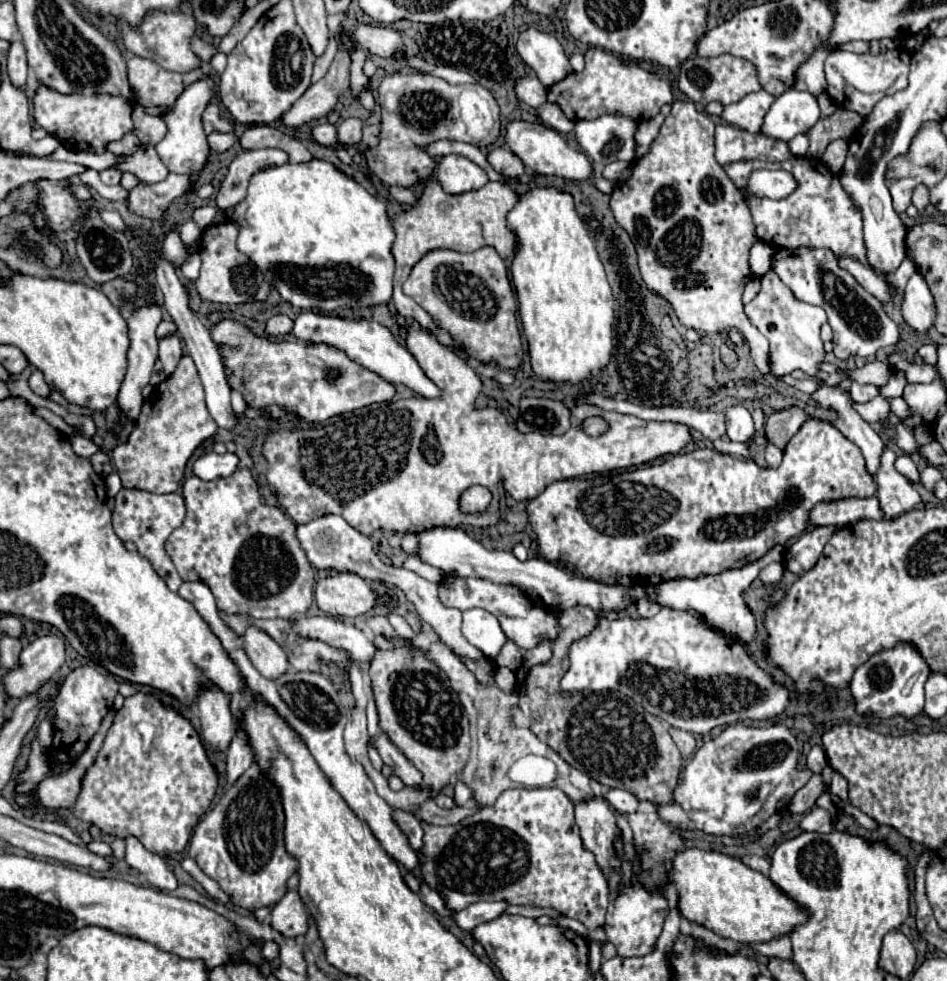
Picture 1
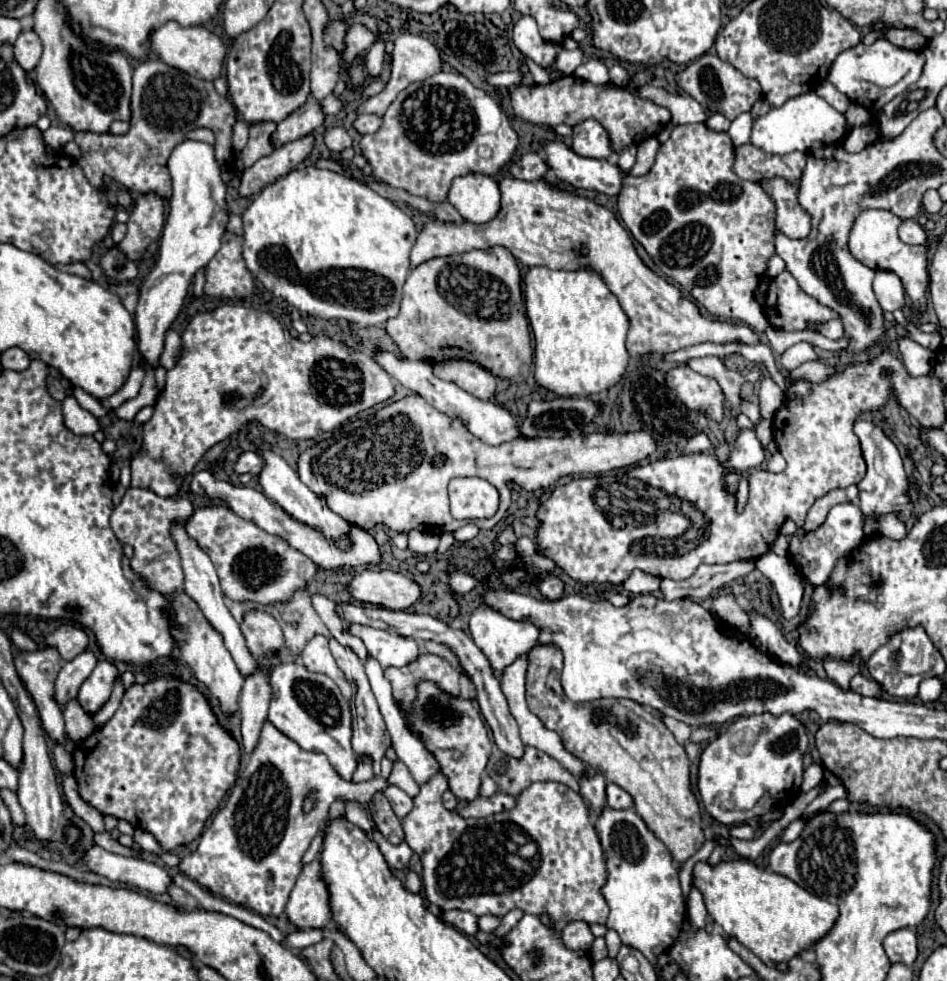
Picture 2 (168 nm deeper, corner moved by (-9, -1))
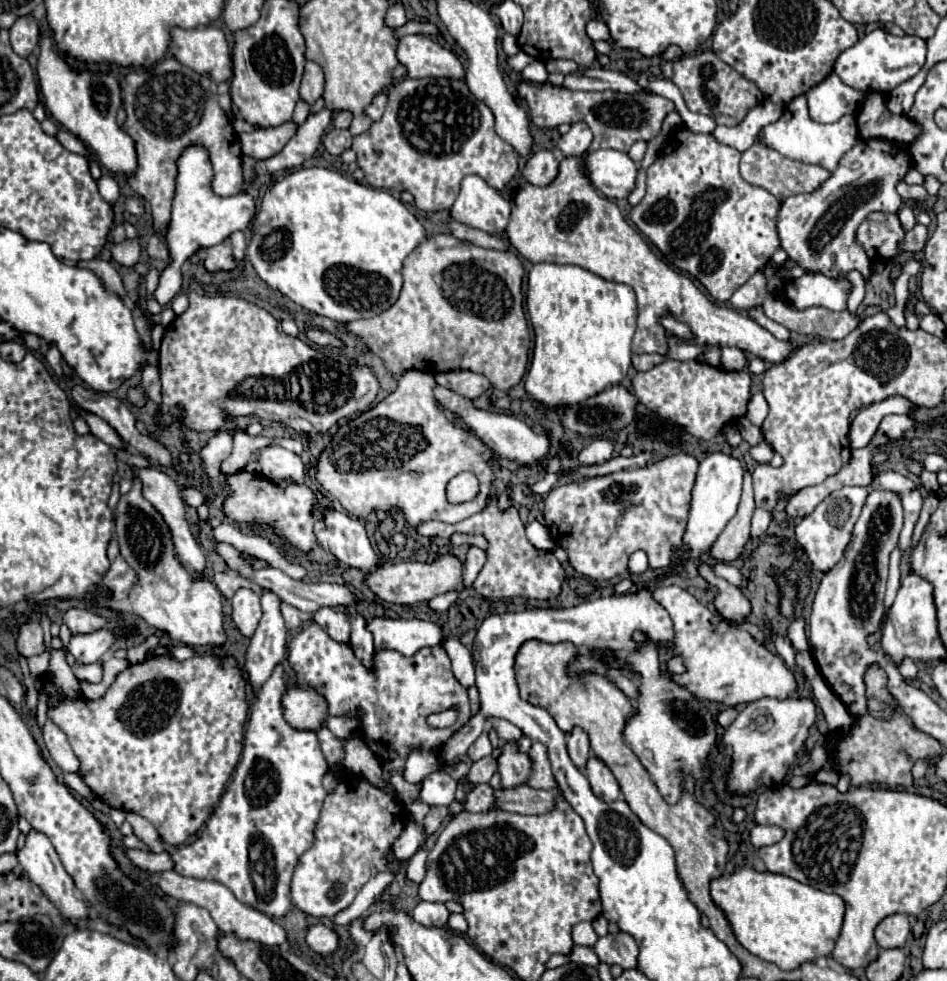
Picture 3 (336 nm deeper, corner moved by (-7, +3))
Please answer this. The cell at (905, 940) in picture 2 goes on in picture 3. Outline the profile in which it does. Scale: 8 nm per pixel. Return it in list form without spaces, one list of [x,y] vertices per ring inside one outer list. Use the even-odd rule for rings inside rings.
[[[890,914],[874,930],[874,938],[880,948],[902,948],[908,934],[910,924],[906,914]]]

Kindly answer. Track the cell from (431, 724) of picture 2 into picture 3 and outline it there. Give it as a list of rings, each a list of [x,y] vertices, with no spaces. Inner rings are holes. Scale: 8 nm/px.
[[[478,784],[474,786],[474,790],[468,792],[468,798],[466,798],[468,812],[488,812],[494,808],[496,808],[496,796],[490,784]]]

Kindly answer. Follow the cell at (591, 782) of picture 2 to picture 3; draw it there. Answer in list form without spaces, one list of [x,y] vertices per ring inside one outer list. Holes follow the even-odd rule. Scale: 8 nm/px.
[[[578,726],[572,728],[572,732],[568,734],[568,742],[566,744],[568,744],[568,756],[572,758],[576,768],[584,770],[586,760],[588,760],[588,752],[590,752],[588,736],[584,734],[584,730],[580,730]]]

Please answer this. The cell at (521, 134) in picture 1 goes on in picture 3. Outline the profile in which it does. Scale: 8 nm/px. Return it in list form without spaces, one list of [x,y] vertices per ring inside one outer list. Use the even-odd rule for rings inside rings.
[[[596,150],[586,160],[590,182],[608,198],[628,198],[636,186],[638,166],[620,150]]]

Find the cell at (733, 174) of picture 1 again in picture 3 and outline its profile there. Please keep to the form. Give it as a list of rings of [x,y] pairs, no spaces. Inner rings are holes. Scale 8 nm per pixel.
[[[872,212],[858,228],[856,240],[864,246],[868,258],[874,262],[890,260],[898,252],[898,242],[904,238],[898,214]]]

